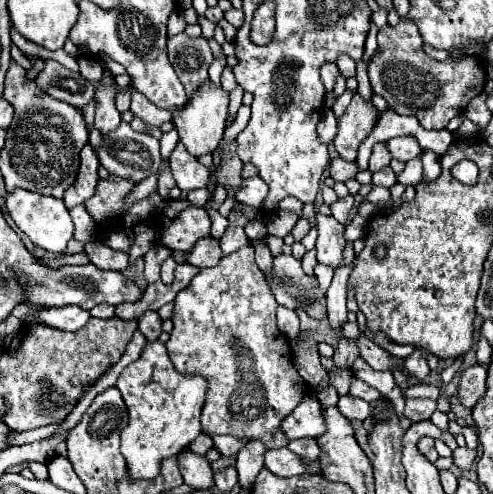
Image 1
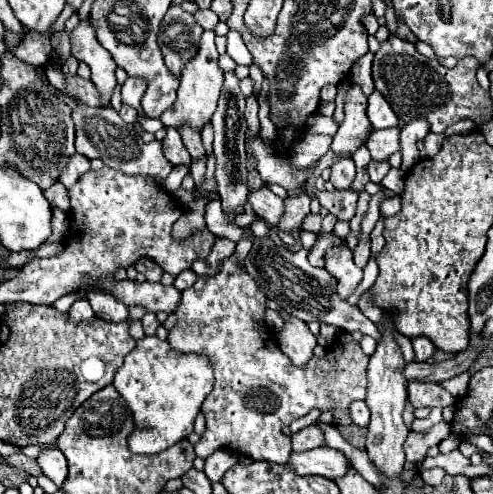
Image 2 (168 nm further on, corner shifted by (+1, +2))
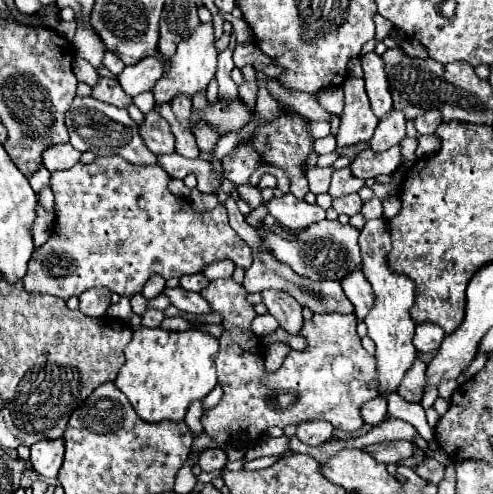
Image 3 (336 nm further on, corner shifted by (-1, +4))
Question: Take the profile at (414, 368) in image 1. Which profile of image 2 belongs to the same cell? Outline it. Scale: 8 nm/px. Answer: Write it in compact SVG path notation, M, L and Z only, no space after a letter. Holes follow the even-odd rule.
M416 337L416 339L412 339L412 347L414 347L414 353L416 353L416 361L426 361L436 351L436 347L428 341L428 337Z

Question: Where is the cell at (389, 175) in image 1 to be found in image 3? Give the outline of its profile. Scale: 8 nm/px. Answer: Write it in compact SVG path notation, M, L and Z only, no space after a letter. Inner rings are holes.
M400 145L384 153L374 153L366 149L356 155L350 169L354 177L368 179L368 177L378 177L378 175L390 175L398 169L398 165L400 165Z

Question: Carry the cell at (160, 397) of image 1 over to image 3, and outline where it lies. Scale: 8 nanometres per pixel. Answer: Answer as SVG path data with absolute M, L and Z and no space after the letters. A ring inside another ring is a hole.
M138 329L132 341L126 345L126 363L122 365L116 387L128 397L136 413L148 423L160 421L184 421L184 415L192 401L204 399L218 383L214 355L218 351L218 339L198 331L164 331L164 329Z

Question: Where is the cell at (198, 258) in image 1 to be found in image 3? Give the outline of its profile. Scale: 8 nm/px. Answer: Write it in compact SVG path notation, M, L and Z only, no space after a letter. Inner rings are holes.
M220 259L220 261L214 261L210 265L206 265L206 269L202 271L204 277L208 277L210 281L214 279L226 279L226 277L232 277L232 271L234 271L234 263L228 261L228 259Z

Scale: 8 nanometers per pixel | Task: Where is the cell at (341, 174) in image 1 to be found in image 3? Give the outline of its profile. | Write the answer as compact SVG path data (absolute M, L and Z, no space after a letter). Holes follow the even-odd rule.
M342 167L342 169L336 169L334 175L332 175L332 185L330 185L330 195L332 197L344 197L344 195L350 195L350 193L356 193L364 187L364 179L358 179L352 175L350 167Z

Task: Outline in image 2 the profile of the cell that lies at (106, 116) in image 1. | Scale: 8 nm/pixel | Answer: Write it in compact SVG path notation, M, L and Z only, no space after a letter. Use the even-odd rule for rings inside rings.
M88 19L80 21L76 29L70 33L70 47L72 47L72 55L90 67L92 83L102 93L104 107L108 107L112 91L116 87L116 77L114 77L116 63L112 61L110 53L98 43L96 31Z

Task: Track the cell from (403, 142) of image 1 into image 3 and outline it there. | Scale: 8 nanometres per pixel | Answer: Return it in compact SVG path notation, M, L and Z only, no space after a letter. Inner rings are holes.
M436 109L432 113L426 113L426 115L420 115L418 119L414 119L414 127L416 127L418 135L434 133L440 123L442 123L442 117L440 117L440 113Z

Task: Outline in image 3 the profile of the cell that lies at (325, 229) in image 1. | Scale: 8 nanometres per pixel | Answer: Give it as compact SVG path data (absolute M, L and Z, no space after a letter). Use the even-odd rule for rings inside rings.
M352 271L340 283L344 287L346 297L354 305L354 311L356 311L358 321L364 321L366 313L370 311L370 305L374 303L374 293L372 293L372 287L370 287L368 279L364 277L362 271Z

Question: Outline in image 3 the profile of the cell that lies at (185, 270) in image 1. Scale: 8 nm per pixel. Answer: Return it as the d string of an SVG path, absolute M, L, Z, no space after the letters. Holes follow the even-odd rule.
M196 273L196 275L184 275L180 279L180 287L184 287L186 291L200 291L208 285L210 281L206 277L202 277L202 273Z

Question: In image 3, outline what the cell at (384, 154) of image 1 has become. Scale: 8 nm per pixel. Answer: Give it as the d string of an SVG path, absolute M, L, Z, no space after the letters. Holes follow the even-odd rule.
M392 111L388 117L380 119L376 131L374 131L374 137L370 139L370 149L380 153L380 151L386 151L394 145L400 145L400 141L406 137L406 119L404 119L404 113L398 113L398 111Z

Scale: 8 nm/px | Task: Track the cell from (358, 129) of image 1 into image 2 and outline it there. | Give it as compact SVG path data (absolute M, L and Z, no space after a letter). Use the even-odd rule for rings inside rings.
M350 83L344 97L344 121L332 139L334 153L354 153L370 135L370 121L366 117L366 95L360 85Z

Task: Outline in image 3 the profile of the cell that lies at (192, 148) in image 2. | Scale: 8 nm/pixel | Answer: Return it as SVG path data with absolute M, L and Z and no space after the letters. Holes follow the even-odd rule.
M180 95L180 97L176 97L172 103L172 111L174 111L174 115L176 115L176 119L178 119L178 123L184 127L184 129L188 129L188 131L192 131L192 123L190 123L190 113L192 113L192 101L188 99L188 97L184 97L184 95Z

